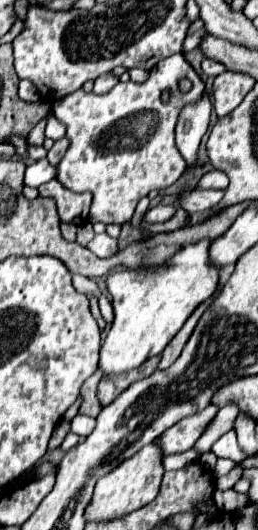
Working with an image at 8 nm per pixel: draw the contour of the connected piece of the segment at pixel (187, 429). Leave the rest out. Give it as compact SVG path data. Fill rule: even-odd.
M210 404L206 410L192 414L188 418L182 418L178 424L174 424L172 428L168 428L158 440L156 444L162 446L164 454L174 454L174 452L184 452L190 450L194 446L194 442L200 438L202 430L206 430L206 426L214 420L214 416L218 414L218 406Z

